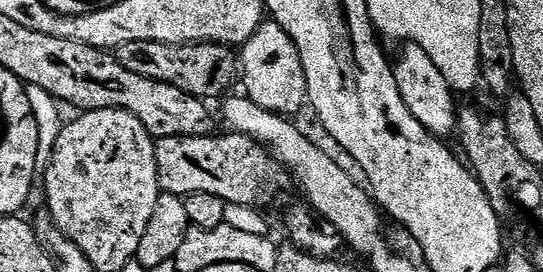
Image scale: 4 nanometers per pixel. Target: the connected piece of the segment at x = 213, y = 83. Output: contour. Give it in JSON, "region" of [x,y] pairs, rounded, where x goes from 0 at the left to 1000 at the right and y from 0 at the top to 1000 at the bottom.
{"region":[[[254,151],[230,158],[210,184],[208,206],[232,246],[236,261],[252,261],[252,276],[267,276],[284,298],[311,305],[311,320],[326,320],[357,357],[376,364],[409,360],[420,338],[425,309],[438,301],[444,283],[444,224],[433,210],[424,176],[401,158],[370,165],[313,165],[287,151]]]}

